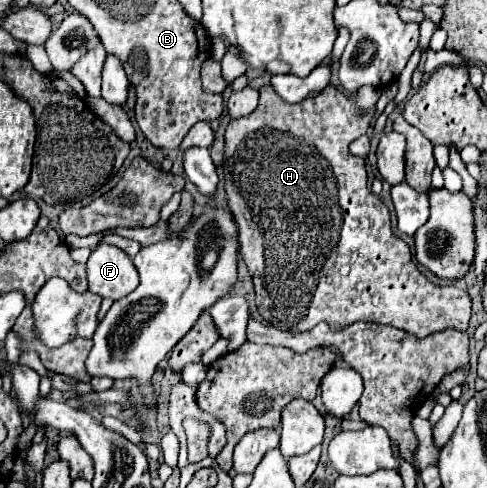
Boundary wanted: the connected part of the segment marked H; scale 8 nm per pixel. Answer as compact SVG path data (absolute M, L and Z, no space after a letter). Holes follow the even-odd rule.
M264 86L264 88L260 88L258 108L246 118L230 122L228 128L226 128L222 170L224 170L224 188L226 188L226 194L228 194L228 206L234 214L234 218L236 218L238 232L240 232L240 244L242 244L240 250L242 250L244 262L248 266L248 272L254 280L258 312L262 314L262 318L266 322L270 322L278 330L304 332L304 330L312 330L318 322L326 322L330 326L340 326L340 328L350 326L354 322L376 322L376 324L388 324L388 326L394 326L394 328L402 328L402 330L414 334L416 338L426 338L426 336L440 332L440 330L446 330L446 328L456 328L456 330L462 330L462 332L466 332L466 328L468 328L468 320L470 320L470 296L468 296L468 292L460 290L456 286L432 284L416 268L416 264L412 262L410 246L402 238L398 238L390 228L388 208L366 186L368 182L366 182L364 160L358 158L358 156L352 156L348 152L348 144L352 140L360 138L362 134L366 134L366 130L372 122L372 114L374 114L374 106L376 106L378 98L380 98L380 90L374 90L372 86L364 86L352 100L348 96L344 96L342 92L338 92L334 86L326 86L320 92L320 98L306 98L298 104L288 104L280 96L276 96L272 86ZM358 110L368 110L368 114L358 118L356 116Z

